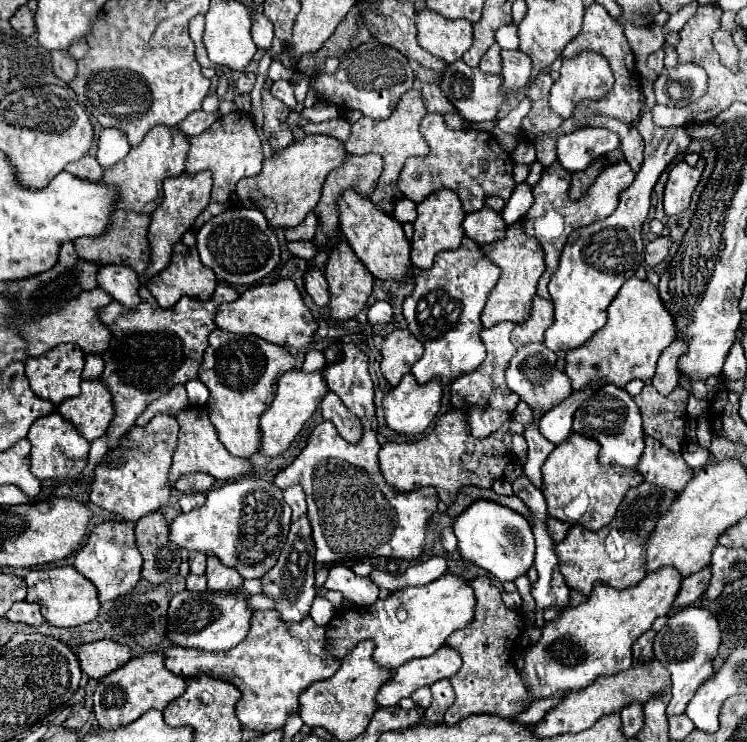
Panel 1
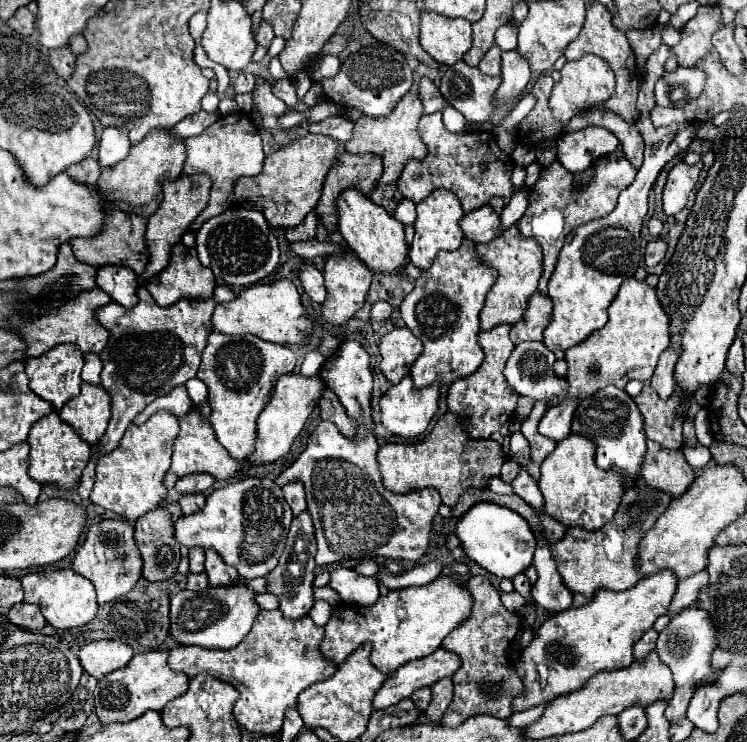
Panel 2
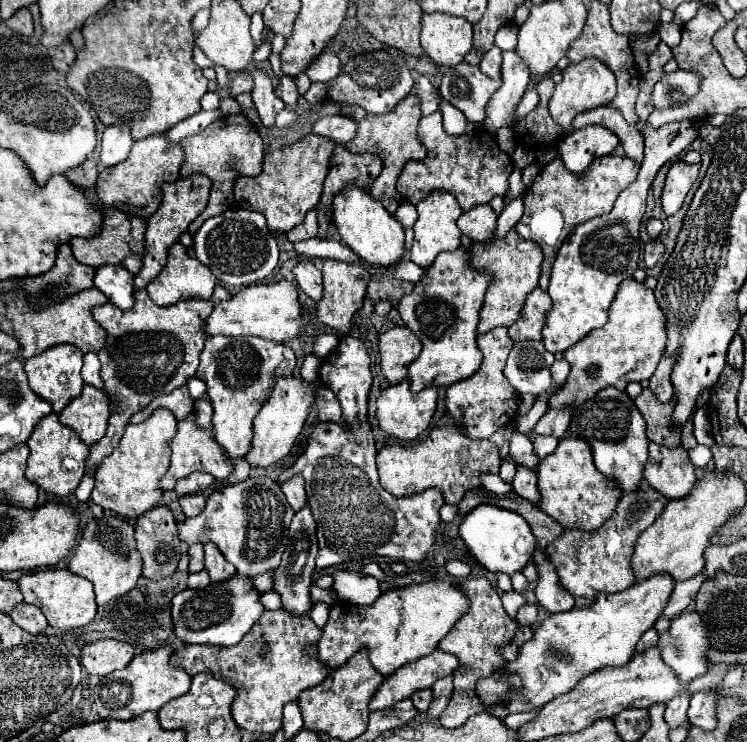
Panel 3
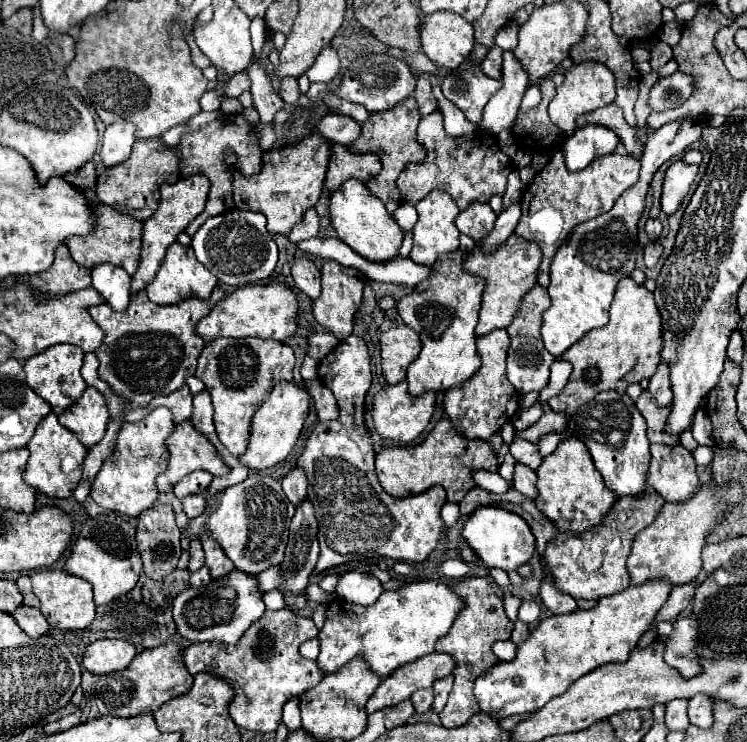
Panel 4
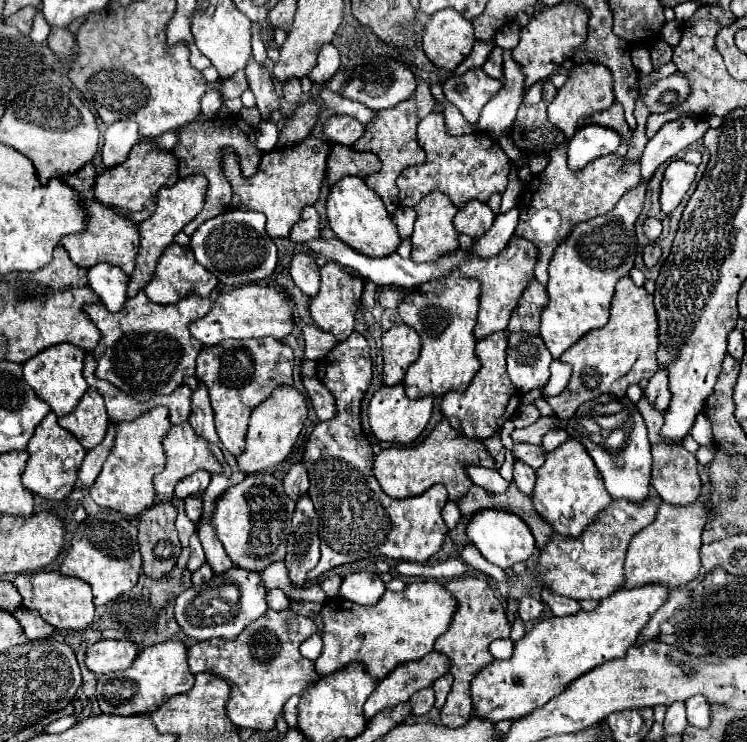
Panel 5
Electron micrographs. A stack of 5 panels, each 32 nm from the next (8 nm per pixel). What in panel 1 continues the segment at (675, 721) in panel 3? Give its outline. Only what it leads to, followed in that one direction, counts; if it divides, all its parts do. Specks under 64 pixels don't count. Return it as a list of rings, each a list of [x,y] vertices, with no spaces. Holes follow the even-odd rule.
[[[688,606],[672,614],[668,624],[656,634],[654,654],[670,670],[672,676],[672,700],[666,708],[666,716],[680,716],[686,712],[686,706],[692,700],[694,692],[700,688],[702,682],[706,682],[714,674],[712,658],[718,652],[718,646],[720,646],[718,620],[716,616],[712,616],[712,612],[698,606]]]

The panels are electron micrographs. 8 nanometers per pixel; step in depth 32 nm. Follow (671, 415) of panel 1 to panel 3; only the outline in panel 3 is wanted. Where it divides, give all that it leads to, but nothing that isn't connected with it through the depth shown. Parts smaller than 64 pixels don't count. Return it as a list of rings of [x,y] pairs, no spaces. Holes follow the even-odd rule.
[[[644,388],[634,402],[646,420],[646,434],[650,442],[664,444],[668,448],[680,446],[680,432],[668,432],[668,416],[672,416],[672,402],[660,404],[648,388]]]

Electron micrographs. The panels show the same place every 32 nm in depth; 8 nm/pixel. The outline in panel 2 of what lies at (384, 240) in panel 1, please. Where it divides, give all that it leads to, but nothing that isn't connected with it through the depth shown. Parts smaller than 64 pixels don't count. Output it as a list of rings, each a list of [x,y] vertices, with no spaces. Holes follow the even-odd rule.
[[[346,188],[336,198],[336,216],[338,216],[338,230],[348,244],[348,248],[370,268],[380,270],[380,274],[396,274],[396,268],[404,264],[408,246],[404,240],[404,226],[390,216],[382,206],[374,204],[366,194],[358,192],[356,188]]]

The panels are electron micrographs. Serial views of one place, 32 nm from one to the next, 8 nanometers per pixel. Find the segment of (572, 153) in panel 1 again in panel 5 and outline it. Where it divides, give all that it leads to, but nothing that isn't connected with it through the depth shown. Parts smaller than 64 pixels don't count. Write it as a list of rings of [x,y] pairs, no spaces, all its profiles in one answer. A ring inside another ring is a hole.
[[[586,124],[576,132],[576,138],[568,144],[568,166],[574,170],[584,168],[590,160],[596,160],[606,154],[614,154],[622,138],[618,132],[598,124]]]

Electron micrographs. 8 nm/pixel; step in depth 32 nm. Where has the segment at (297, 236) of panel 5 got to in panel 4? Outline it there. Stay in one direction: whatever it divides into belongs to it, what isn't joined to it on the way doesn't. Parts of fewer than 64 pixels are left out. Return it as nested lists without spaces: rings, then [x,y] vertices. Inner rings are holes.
[[[308,208],[304,212],[304,218],[288,234],[288,240],[294,242],[294,244],[298,244],[298,242],[314,238],[314,236],[318,236],[318,214],[316,214],[314,208]]]

